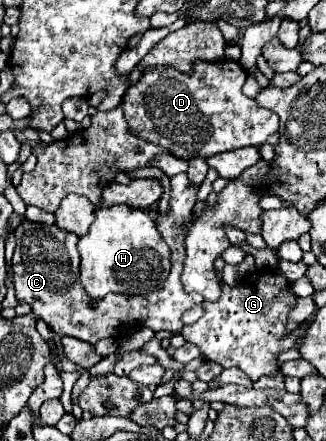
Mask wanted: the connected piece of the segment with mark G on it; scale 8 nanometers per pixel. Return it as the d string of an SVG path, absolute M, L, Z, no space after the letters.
M257 271L235 287L223 283L221 291L223 293L219 301L205 301L205 315L197 323L183 327L181 335L189 343L195 343L209 361L215 361L221 367L239 367L251 377L251 381L279 371L279 353L297 347L299 335L303 331L301 325L291 335L285 335L287 313L297 301L291 293L289 281L285 281L279 273Z

